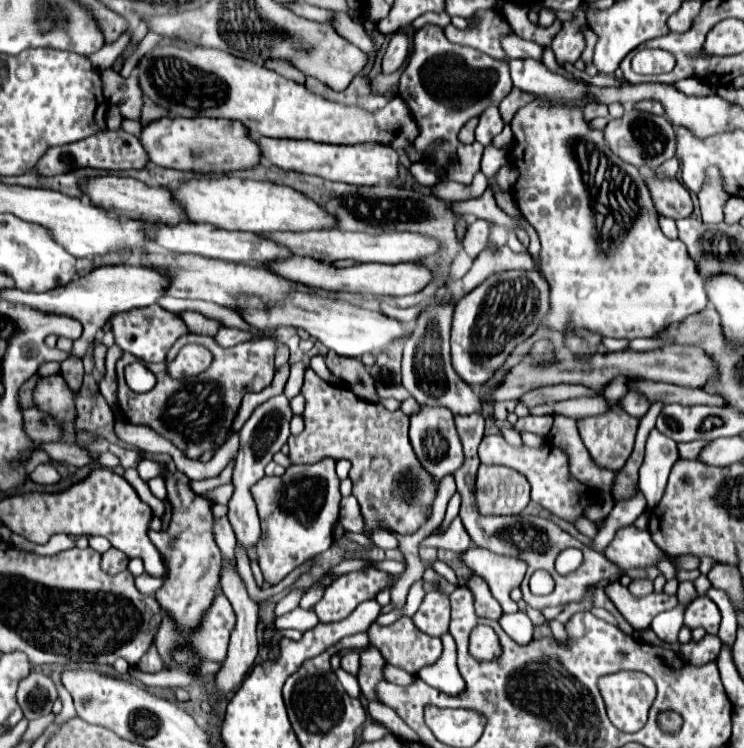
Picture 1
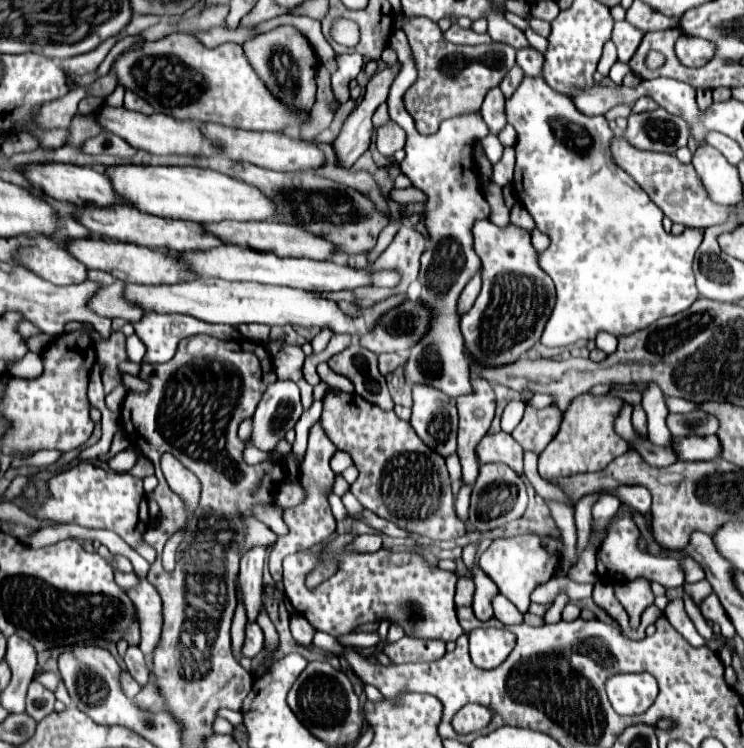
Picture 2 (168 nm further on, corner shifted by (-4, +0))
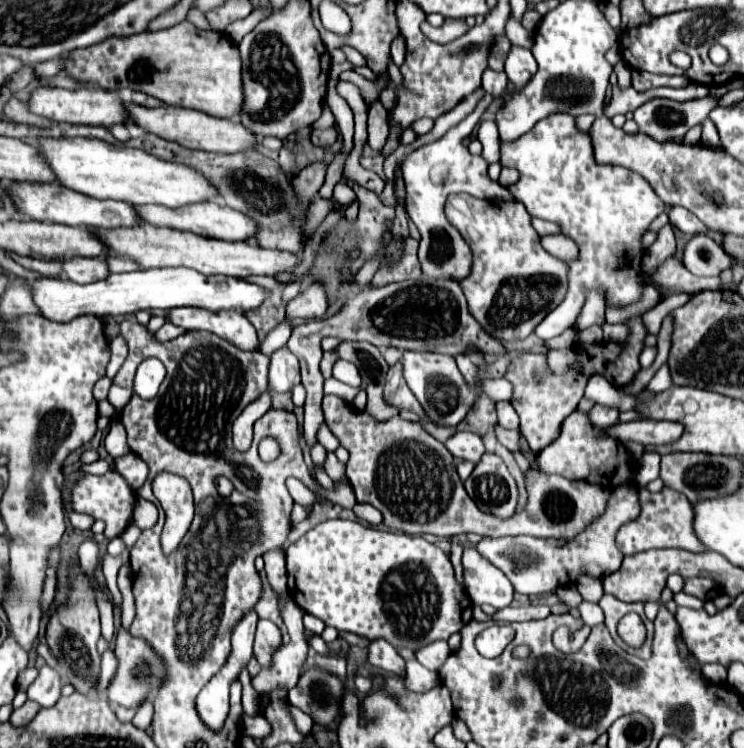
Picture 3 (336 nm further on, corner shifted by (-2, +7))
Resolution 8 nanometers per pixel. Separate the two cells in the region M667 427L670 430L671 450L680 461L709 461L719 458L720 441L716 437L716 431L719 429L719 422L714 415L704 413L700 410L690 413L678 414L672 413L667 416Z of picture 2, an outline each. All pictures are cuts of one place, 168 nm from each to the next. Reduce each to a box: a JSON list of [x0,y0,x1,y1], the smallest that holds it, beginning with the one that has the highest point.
[[667,410,719,437],[670,435,721,461]]

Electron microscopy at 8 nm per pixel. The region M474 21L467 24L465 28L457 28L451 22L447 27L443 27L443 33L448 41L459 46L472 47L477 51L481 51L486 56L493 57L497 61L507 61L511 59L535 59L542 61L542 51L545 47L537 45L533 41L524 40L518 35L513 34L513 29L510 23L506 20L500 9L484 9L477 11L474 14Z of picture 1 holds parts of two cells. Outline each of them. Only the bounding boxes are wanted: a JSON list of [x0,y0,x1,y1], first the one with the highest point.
[[443,9,513,61],[501,34,545,61]]

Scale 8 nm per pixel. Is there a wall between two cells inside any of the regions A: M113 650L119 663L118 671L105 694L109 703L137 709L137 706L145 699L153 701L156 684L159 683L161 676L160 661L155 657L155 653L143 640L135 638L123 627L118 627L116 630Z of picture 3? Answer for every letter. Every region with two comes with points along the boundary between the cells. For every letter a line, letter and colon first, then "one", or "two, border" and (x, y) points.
A: one

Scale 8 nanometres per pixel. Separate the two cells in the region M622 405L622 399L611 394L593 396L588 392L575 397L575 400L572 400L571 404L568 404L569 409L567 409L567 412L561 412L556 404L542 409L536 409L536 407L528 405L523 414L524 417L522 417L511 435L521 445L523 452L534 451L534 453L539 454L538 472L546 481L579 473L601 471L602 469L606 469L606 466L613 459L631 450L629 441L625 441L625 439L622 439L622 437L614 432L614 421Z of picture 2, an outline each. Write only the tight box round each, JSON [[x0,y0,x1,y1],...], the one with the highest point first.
[[538,392,630,481],[511,404,563,453]]

